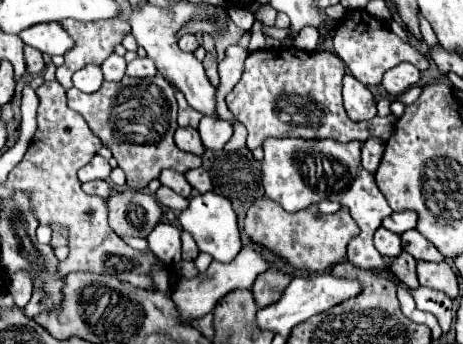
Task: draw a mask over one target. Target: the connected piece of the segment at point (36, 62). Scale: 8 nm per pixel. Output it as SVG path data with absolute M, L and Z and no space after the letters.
M25 45L25 47L23 47L23 53L25 53L25 65L27 65L27 73L31 73L31 75L39 75L39 73L43 71L43 67L45 67L41 51L37 51L37 49L33 49L33 47Z

